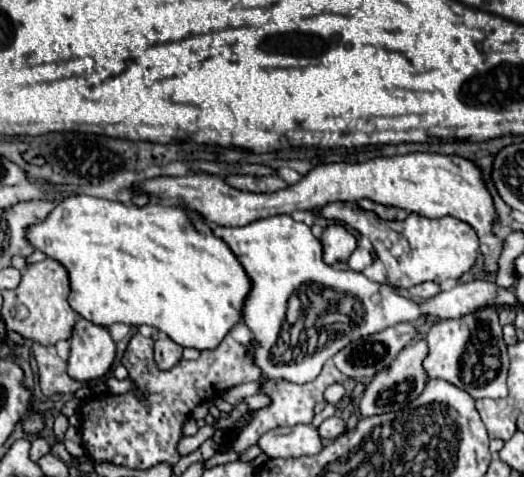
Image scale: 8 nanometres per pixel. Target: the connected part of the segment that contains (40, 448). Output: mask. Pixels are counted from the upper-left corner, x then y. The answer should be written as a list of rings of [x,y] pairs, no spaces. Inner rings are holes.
[[[37,436],[35,440],[33,440],[33,444],[31,444],[31,460],[39,460],[41,456],[45,456],[47,452],[51,450],[51,446],[49,446],[49,442],[47,442],[47,438],[43,438],[43,436]]]

